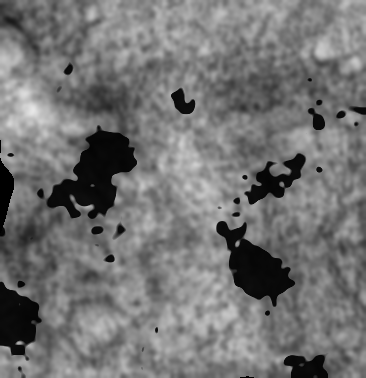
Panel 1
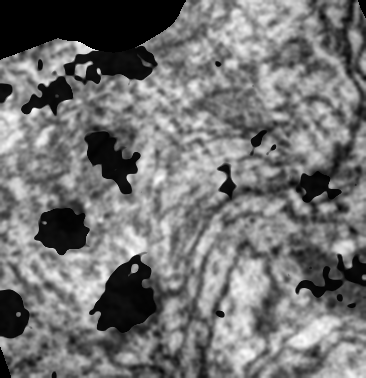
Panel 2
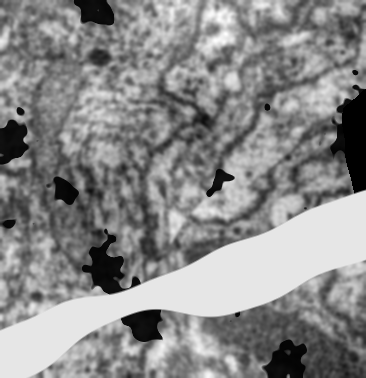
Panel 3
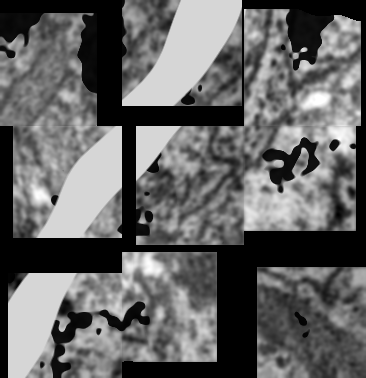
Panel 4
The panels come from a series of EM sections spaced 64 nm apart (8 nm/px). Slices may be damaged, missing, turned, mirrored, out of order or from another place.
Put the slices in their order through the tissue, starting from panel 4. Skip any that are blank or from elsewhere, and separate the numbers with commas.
4, 3, 2, 1

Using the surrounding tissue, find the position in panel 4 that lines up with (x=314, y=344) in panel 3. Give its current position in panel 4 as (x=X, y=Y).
(x=346, y=350)

